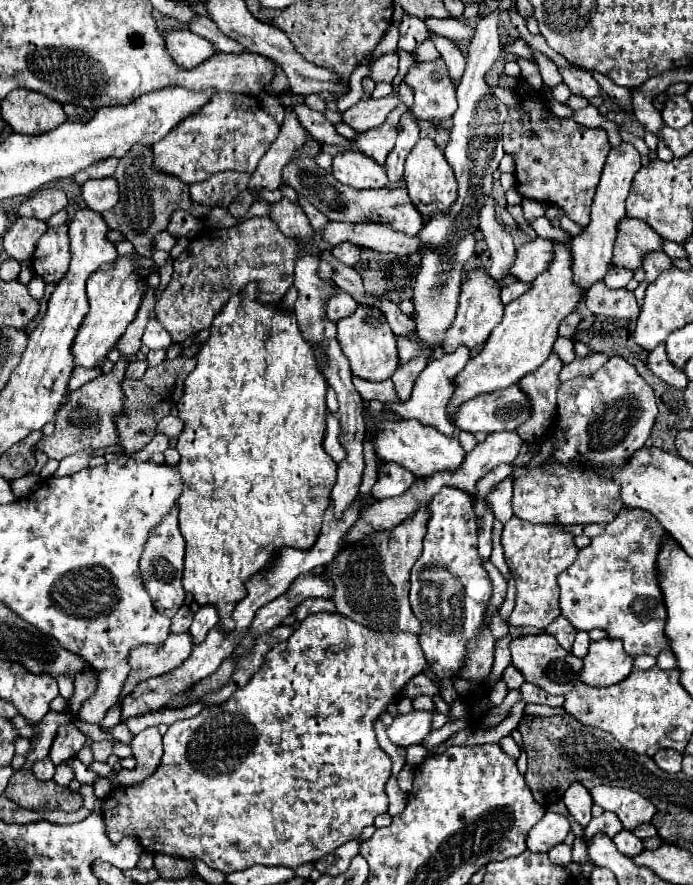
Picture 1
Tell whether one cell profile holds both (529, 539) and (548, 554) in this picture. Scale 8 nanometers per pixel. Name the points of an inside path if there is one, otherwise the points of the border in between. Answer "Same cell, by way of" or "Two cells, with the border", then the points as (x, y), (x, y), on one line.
Same cell, by way of (538, 548)

